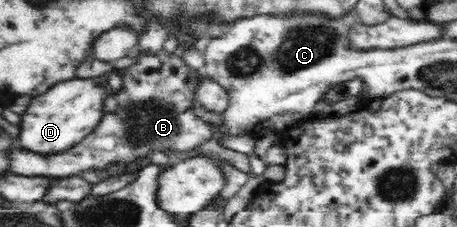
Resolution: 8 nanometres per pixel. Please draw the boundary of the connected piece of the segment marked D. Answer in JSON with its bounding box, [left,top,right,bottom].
[16,78,109,154]

